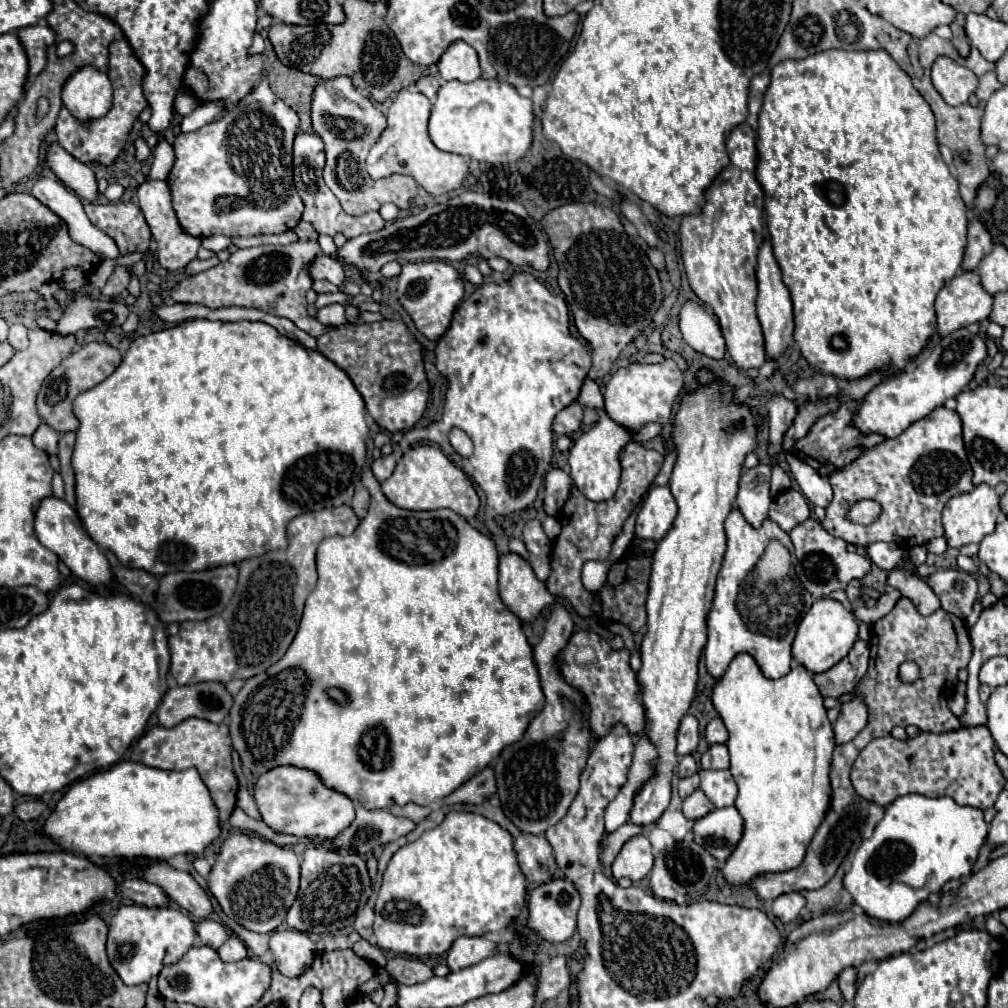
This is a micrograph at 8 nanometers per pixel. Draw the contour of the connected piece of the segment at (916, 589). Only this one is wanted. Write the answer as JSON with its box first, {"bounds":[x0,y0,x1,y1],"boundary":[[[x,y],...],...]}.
{"bounds":[887,570,939,616],"boundary":[[[891,570],[887,574],[887,584],[907,596],[923,616],[929,616],[939,608],[939,598],[935,592],[907,570]]]}

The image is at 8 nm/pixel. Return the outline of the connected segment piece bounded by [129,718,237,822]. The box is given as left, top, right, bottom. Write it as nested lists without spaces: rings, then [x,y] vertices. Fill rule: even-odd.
[[[187,718],[181,724],[173,728],[161,728],[155,726],[145,732],[137,740],[137,744],[131,748],[133,762],[141,762],[145,766],[163,768],[163,770],[185,770],[195,766],[211,790],[211,796],[219,808],[221,822],[227,822],[233,808],[235,808],[235,794],[237,794],[237,778],[233,772],[233,760],[231,760],[231,738],[227,724],[213,724],[201,718]]]

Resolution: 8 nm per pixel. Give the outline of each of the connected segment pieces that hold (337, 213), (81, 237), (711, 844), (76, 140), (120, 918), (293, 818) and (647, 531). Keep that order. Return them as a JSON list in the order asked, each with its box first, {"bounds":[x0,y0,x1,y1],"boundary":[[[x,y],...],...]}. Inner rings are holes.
[{"bounds":[293,132,365,240],"boundary":[[[297,132],[295,134],[295,142],[293,142],[293,182],[295,188],[305,204],[305,212],[303,212],[303,220],[309,222],[319,234],[329,234],[335,236],[337,232],[341,232],[347,240],[365,234],[363,226],[347,226],[347,214],[343,212],[339,200],[335,198],[335,194],[327,188],[325,180],[323,180],[323,166],[325,166],[325,150],[323,150],[323,140],[319,138],[319,134],[307,134],[307,132]]]},{"bounds":[31,178,121,262],"boundary":[[[39,178],[39,180],[33,184],[31,194],[33,194],[41,204],[45,204],[49,210],[53,210],[53,212],[67,224],[67,230],[69,230],[69,236],[73,238],[73,242],[77,242],[77,244],[89,248],[91,252],[95,252],[101,262],[103,262],[103,260],[117,260],[117,258],[121,256],[117,244],[115,244],[107,234],[103,234],[97,226],[91,224],[91,220],[87,218],[87,214],[85,214],[85,210],[83,210],[83,204],[79,202],[79,198],[77,198],[75,192],[67,190],[63,184],[55,182],[55,180],[51,180],[51,178]]]},{"bounds":[693,806,743,864],"boundary":[[[735,806],[719,808],[697,820],[693,834],[695,842],[723,864],[733,854],[739,838],[743,836],[743,818]]]},{"bounds":[57,40,147,166],"boundary":[[[117,40],[109,46],[111,58],[109,58],[108,77],[113,87],[113,108],[105,118],[93,120],[89,124],[83,124],[75,120],[67,108],[61,108],[59,118],[57,118],[57,140],[59,144],[77,160],[81,162],[91,162],[97,160],[105,166],[111,166],[115,162],[115,154],[121,152],[129,138],[129,130],[133,128],[133,122],[139,118],[141,110],[147,108],[147,100],[143,96],[143,78],[145,78],[145,68],[139,62],[139,58],[133,54],[131,46],[127,40]]]},{"bounds":[107,906,195,986],"boundary":[[[121,906],[111,920],[107,954],[111,966],[117,970],[121,980],[129,986],[149,982],[161,972],[164,965],[174,964],[195,944],[195,922],[175,906],[147,908],[147,906]]]},{"bounds":[255,766,355,840],"boundary":[[[277,766],[259,776],[255,784],[255,802],[269,828],[293,836],[319,836],[329,840],[343,832],[355,818],[355,804],[347,796],[327,788],[317,774],[293,766]]]},{"bounds":[635,486,677,542],"boundary":[[[667,486],[651,488],[641,512],[637,514],[635,540],[661,542],[677,516],[677,504]]]}]

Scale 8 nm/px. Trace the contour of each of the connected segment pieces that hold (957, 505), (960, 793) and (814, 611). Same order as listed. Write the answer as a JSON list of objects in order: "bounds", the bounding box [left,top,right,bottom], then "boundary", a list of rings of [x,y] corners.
[{"bounds":[943,484,1001,548],"boundary":[[[979,484],[979,486],[973,488],[973,492],[959,494],[955,498],[951,498],[947,502],[947,506],[943,508],[943,526],[945,526],[947,544],[951,548],[961,548],[961,546],[971,544],[971,542],[979,544],[987,534],[991,534],[995,530],[999,514],[1001,514],[1001,510],[999,510],[999,496],[987,484]]]},{"bounds":[851,726,1005,810],"boundary":[[[987,726],[959,728],[947,734],[919,732],[915,738],[897,740],[883,736],[871,740],[851,768],[851,784],[861,798],[887,806],[905,794],[923,794],[933,798],[935,784],[939,796],[949,796],[961,806],[973,806],[985,810],[995,804],[999,792],[1005,786],[1005,778],[995,762],[995,744],[985,738]]]},{"bounds":[793,598,857,672],"boundary":[[[819,598],[813,602],[811,610],[805,614],[797,628],[797,636],[793,642],[793,658],[805,666],[809,672],[825,672],[843,660],[857,640],[857,622],[841,602],[831,598]]]}]

